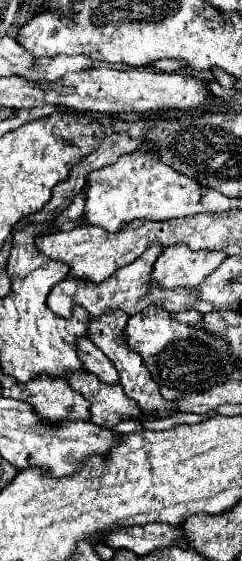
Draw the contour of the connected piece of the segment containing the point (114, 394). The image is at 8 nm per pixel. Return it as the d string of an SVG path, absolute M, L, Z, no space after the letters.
M68 372L68 384L90 402L94 424L114 428L118 422L140 414L140 406L124 396L120 384L106 384L90 372Z

